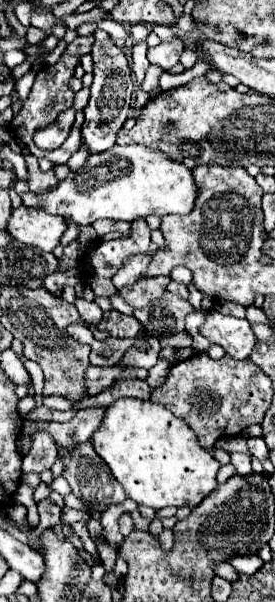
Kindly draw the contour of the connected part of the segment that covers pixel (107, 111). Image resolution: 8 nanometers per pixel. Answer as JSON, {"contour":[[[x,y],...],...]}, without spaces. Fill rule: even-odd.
{"contour":[[[109,39],[109,41],[95,41],[93,43],[93,85],[91,85],[91,99],[89,105],[83,109],[85,123],[83,123],[83,141],[91,155],[103,153],[115,145],[117,133],[129,117],[131,111],[131,95],[133,95],[133,73],[127,61],[127,55]]]}

